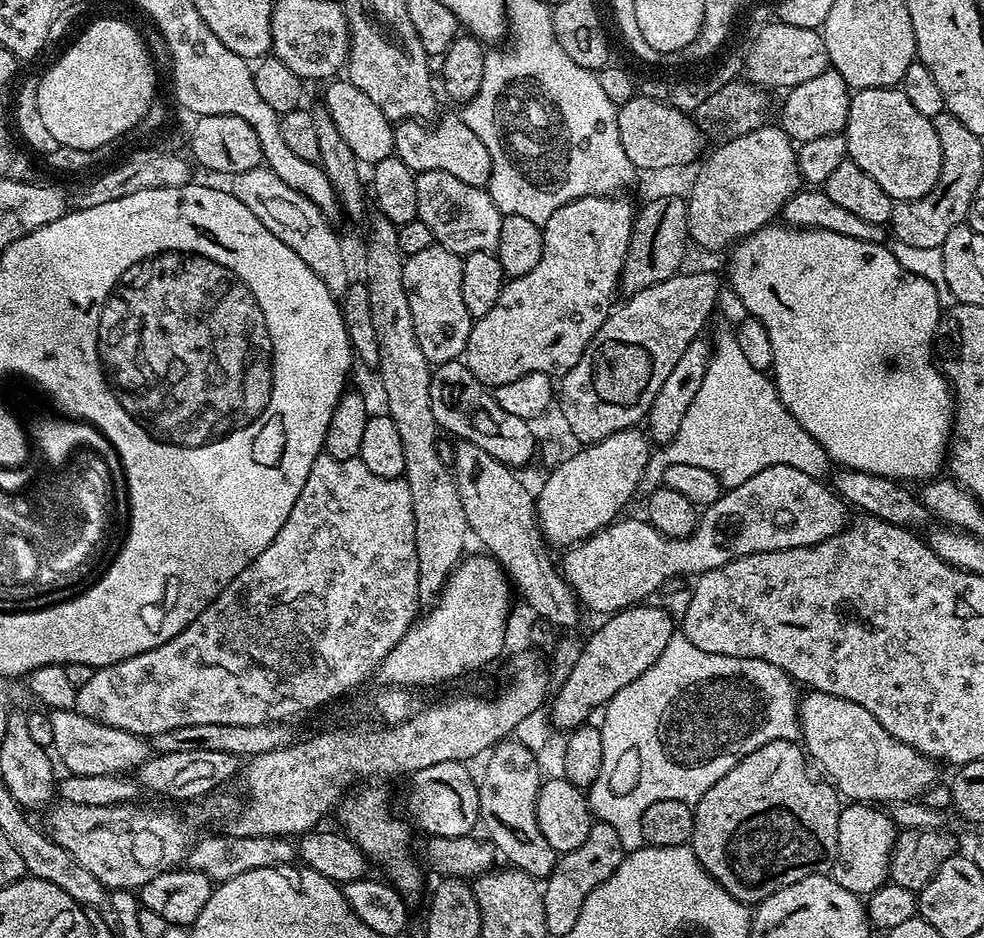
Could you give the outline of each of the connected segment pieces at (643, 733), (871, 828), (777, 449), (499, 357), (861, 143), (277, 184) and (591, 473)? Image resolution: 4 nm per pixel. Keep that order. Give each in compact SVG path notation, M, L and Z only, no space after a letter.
M682 634L673 635L658 662L638 674L630 686L622 686L603 705L604 721L598 724L602 734L602 770L598 770L598 778L586 792L593 817L614 828L625 853L641 847L642 814L654 802L674 798L695 805L746 754L754 754L754 750L775 740L795 741L799 737L798 700L795 695L792 697L792 688L792 677L770 662L710 654L698 650Z
M868 802L845 803L838 818L838 850L836 860L832 863L832 879L838 882L838 886L846 886L846 890L858 897L871 896L883 884L889 883L888 867L897 835L898 829L887 811Z
M731 327L717 330L702 387L694 394L686 418L682 418L682 430L678 430L664 452L665 458L674 464L710 470L725 489L736 488L746 478L754 478L758 470L779 464L794 466L794 470L802 470L802 474L810 474L815 480L824 480L830 469L828 455L786 410L775 383L765 373L754 370L742 355Z
M613 194L611 196L587 196L586 198L575 200L558 210L554 210L554 214L550 214L550 218L542 225L544 241L542 242L542 258L538 258L538 266L534 266L534 270L530 270L530 274L511 277L505 283L502 294L498 294L498 302L494 302L494 310L490 310L490 314L479 317L473 323L472 329L470 330L470 338L464 347L462 363L468 367L470 374L474 374L474 378L478 378L478 382L484 384L485 388L495 390L498 386L502 386L506 382L514 382L514 378L522 378L522 374L534 374L535 372L563 374L569 372L576 365L578 358L582 358L586 346L590 346L594 334L598 334L598 330L603 326L605 320L608 319L610 313L613 311L614 303L612 304L612 295L618 292L620 288L620 275L622 274L622 266L624 265L624 259L630 246L632 222L634 219L634 208L631 208L623 200L624 198L620 194Z
M899 87L853 91L846 135L849 157L858 166L862 166L862 170L866 170L866 174L870 174L870 178L882 186L882 190L886 190L893 202L917 200L934 190L942 170L942 146L938 142L938 134L932 125L932 117L921 114Z
M266 166L242 170L242 174L227 177L226 191L238 198L238 202L242 202L242 206L246 206L246 210L250 210L250 214L254 214L254 218L258 218L258 222L262 222L262 226L278 238L278 242L286 242L286 246L290 246L290 250L294 250L294 254L298 254L298 258L302 258L302 262L318 274L322 286L326 286L332 296L340 298L344 295L350 283L344 248L332 229L333 221L324 216L322 210L310 202L310 198L286 186L286 182L282 182L282 178Z
M634 427L581 447L568 460L555 465L535 497L541 537L549 545L557 544L560 550L567 550L607 528L623 513L620 511L627 506L628 499L630 502L635 497L649 455L647 435Z

